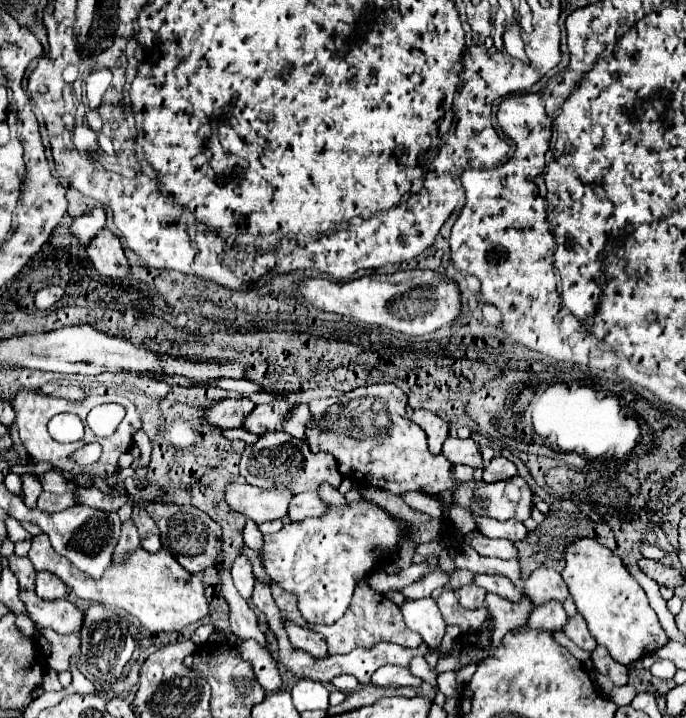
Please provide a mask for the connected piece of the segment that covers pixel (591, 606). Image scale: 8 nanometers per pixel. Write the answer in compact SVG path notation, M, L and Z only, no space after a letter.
M580 538L570 544L566 550L566 568L562 578L568 584L576 610L584 616L590 634L600 646L608 648L616 662L630 664L666 646L668 636L660 626L656 612L650 608L646 592L626 572L622 560L606 546L592 538Z

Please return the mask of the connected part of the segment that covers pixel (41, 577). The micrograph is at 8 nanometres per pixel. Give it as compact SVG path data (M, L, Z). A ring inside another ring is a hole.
M38 570L36 572L36 594L42 600L58 600L58 598L64 598L66 584L58 576L50 574L48 570Z

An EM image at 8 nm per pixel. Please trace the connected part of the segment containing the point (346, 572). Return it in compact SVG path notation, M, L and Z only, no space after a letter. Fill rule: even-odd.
M368 500L346 504L344 508L330 506L328 514L322 518L306 518L300 522L286 522L280 532L266 534L262 546L262 568L266 576L298 596L298 608L310 624L334 624L350 606L352 592L364 576L368 576L378 564L378 546L394 548L404 538L402 524L390 518L382 508Z

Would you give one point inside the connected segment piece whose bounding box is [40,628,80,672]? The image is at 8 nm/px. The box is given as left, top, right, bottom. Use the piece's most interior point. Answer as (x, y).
(61, 647)

